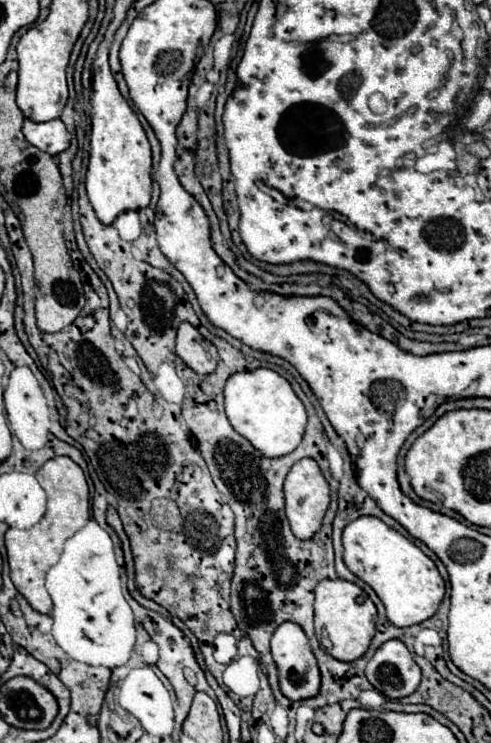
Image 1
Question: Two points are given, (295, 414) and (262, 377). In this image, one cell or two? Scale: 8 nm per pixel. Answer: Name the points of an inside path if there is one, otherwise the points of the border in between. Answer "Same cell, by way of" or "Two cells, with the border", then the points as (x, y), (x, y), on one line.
Same cell, by way of (271, 405)

